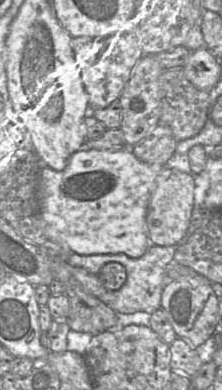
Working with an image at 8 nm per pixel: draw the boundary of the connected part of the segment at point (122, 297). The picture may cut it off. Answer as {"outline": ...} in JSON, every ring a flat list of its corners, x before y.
{"outline":[[151,244,145,254,139,258,131,258,124,253,92,255,70,253,65,260,71,266,85,268,96,275,105,264,109,262,120,263,126,270,127,279,119,290,112,292,112,299,107,305,117,314,132,314,138,311,152,314,161,308,161,295,163,289,171,281,168,280,167,277,167,266,170,263,175,262,174,254,178,247,179,245,159,246]]}

